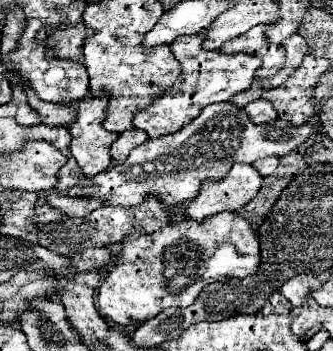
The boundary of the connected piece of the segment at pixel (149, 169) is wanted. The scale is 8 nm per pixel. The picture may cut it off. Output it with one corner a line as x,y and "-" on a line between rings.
231,102
211,104
203,108
203,112
193,122
189,122
175,134
143,142
130,152
124,163
93,178
87,178
75,162
75,158
71,156
67,128
45,128
39,124
27,130
27,138
49,140
69,158
69,162
59,170
57,190
61,194
70,197
99,198
105,205
131,208
141,204
143,198
149,194
159,196
159,200
167,206
191,202
191,198
197,196
203,180
225,178
225,174
235,162
253,164
267,156
285,156
297,144
303,144
313,132
317,132
315,124
289,126
289,122
279,118
269,124
253,124
247,118
247,114
241,108
231,106

